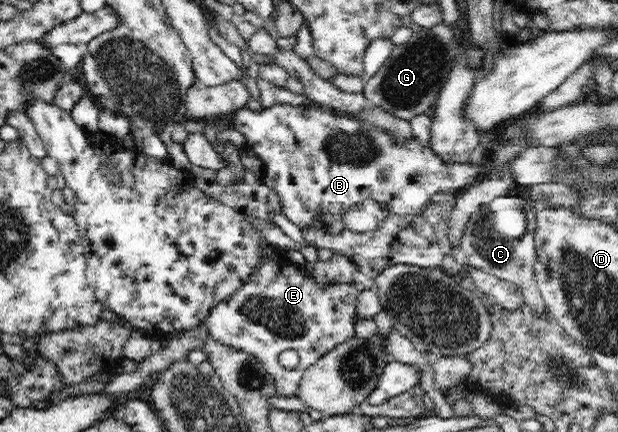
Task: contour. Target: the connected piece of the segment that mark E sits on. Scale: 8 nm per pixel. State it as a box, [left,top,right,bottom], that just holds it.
[204,257,360,397]

